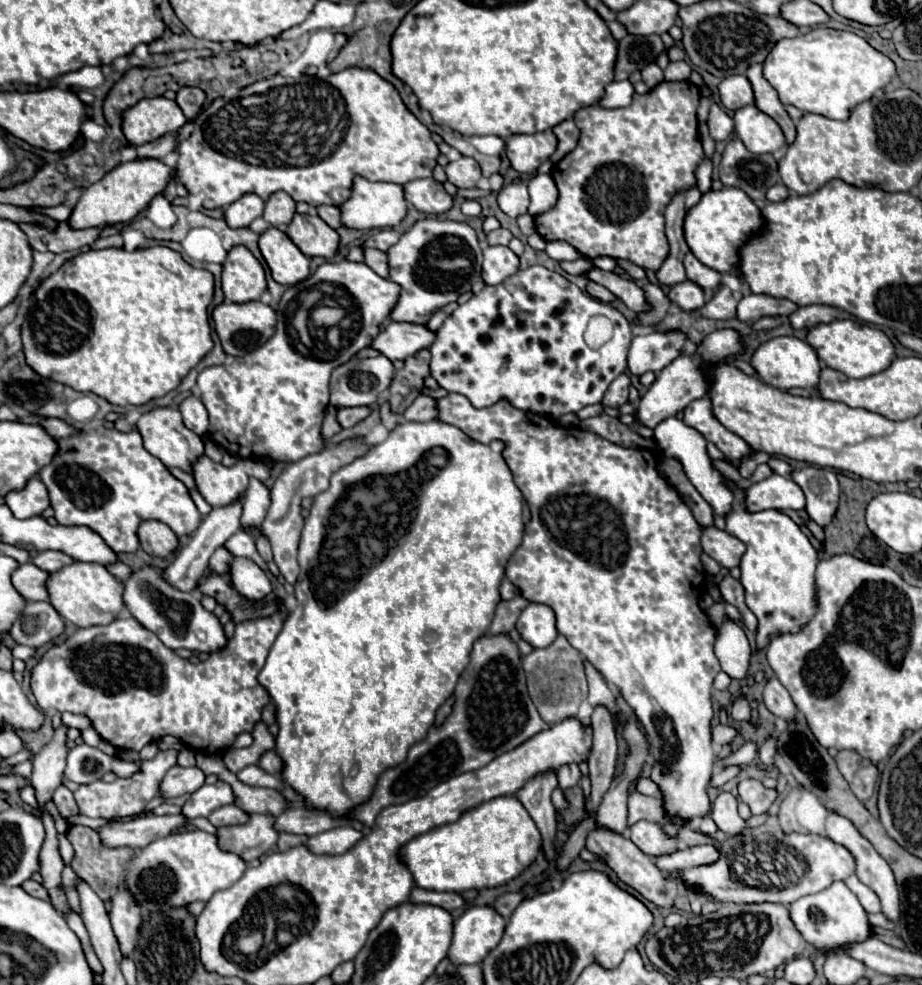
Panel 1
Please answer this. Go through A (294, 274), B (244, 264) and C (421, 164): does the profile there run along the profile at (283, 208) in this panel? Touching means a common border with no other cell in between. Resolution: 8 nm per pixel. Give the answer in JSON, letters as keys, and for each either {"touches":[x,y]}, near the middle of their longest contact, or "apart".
{"A":{"touches":[276,226]},"B":"apart","C":{"touches":[283,191]}}

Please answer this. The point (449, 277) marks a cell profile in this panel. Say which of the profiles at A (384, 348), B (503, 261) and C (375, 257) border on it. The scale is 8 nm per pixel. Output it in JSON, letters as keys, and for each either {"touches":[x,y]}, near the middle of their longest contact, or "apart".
{"A":{"touches":[406,322]},"B":{"touches":[481,263]},"C":{"touches":[387,264]}}

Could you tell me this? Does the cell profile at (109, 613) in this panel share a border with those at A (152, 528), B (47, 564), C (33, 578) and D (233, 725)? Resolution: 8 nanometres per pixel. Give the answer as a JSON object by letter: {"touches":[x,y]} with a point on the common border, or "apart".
{"A":"apart","B":{"touches":[62,567]},"C":{"touches":[45,587]},"D":{"touches":[102,624]}}

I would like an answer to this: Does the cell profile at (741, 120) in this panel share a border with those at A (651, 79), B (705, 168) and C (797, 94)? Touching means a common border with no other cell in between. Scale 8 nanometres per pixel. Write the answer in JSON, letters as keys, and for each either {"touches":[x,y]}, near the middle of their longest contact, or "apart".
{"A":"apart","B":"apart","C":"apart"}

